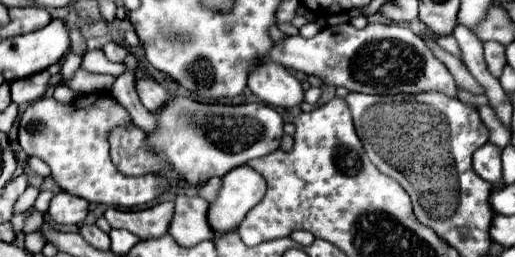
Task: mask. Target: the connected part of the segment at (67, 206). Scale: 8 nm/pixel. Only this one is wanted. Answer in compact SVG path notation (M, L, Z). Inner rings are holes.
M60 191L54 195L50 209L48 209L50 217L56 223L64 223L64 225L78 225L86 219L88 215L88 201L82 197L76 197L72 193Z

